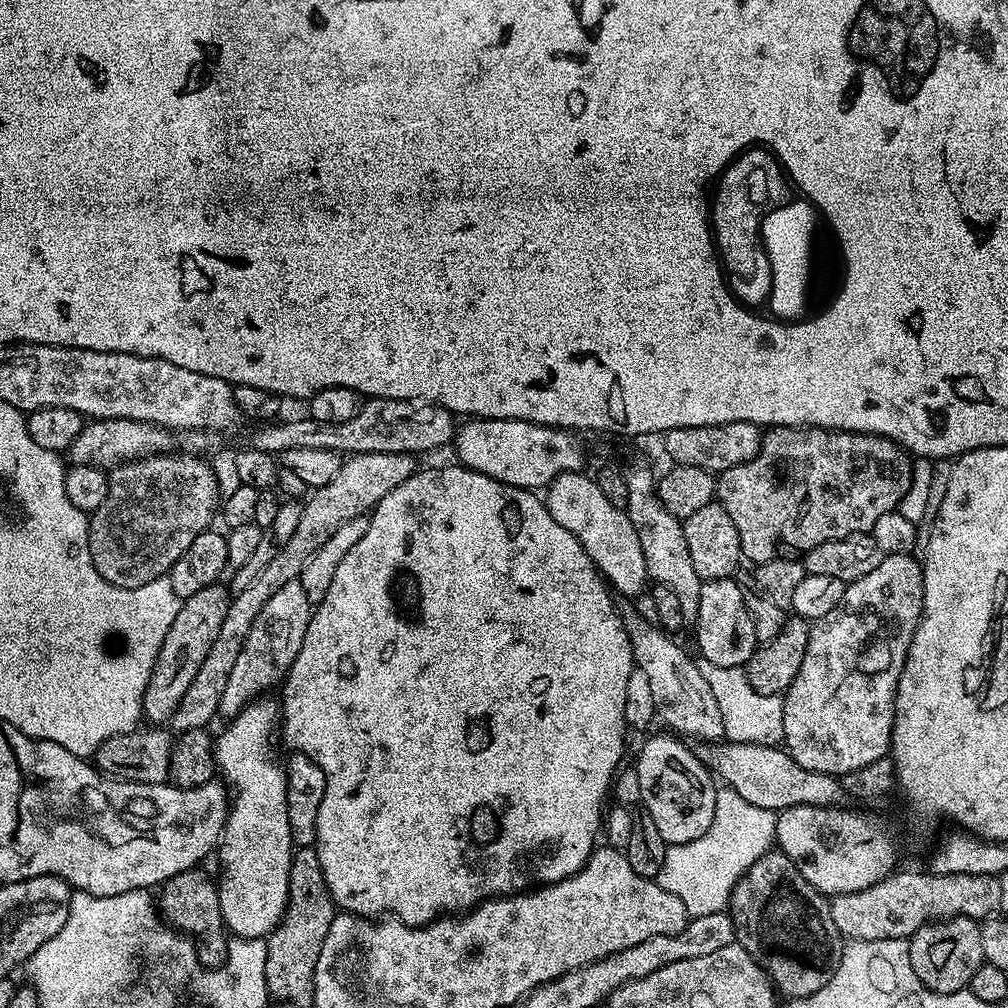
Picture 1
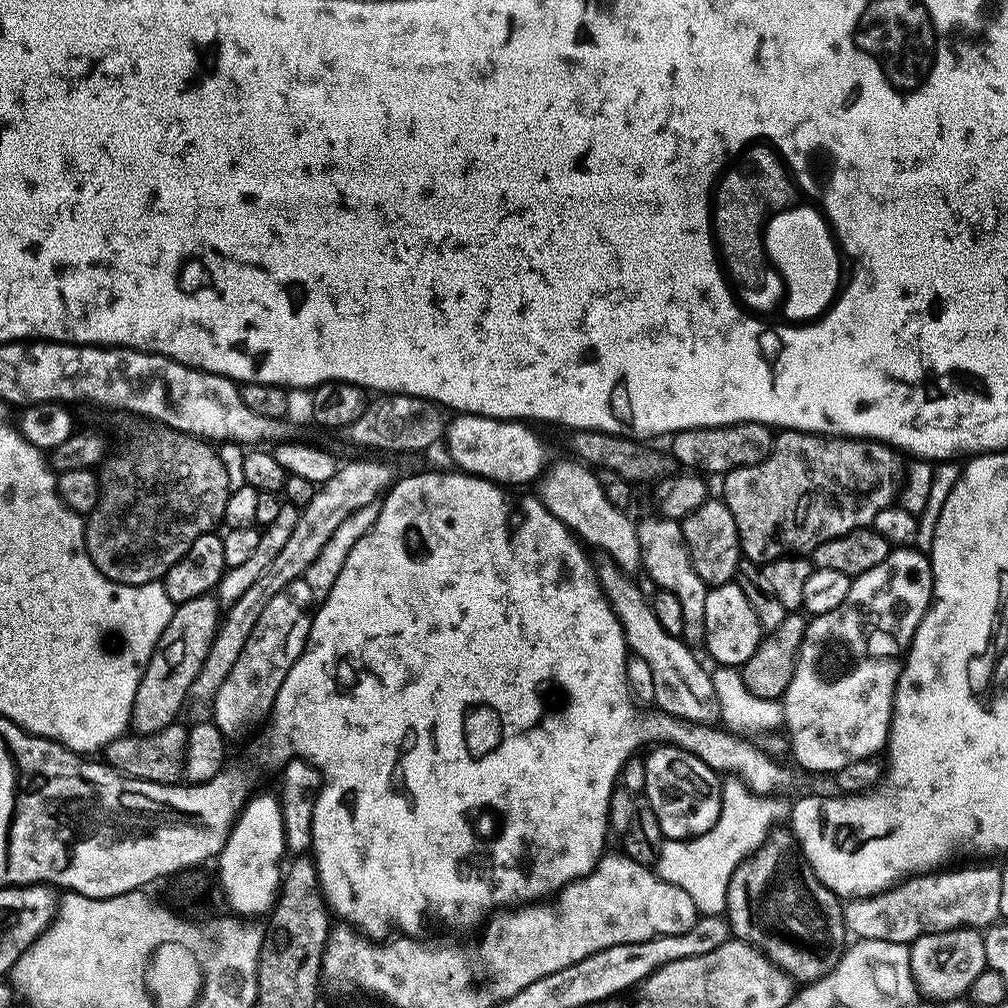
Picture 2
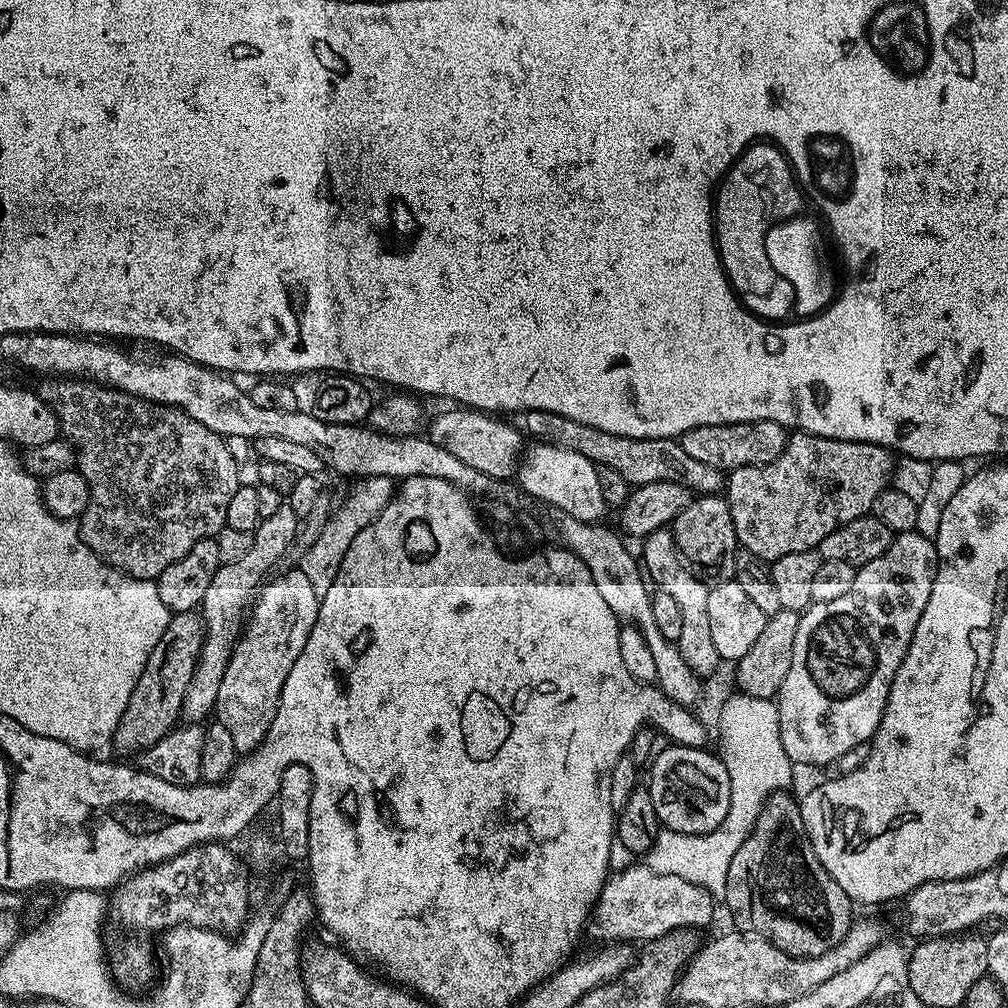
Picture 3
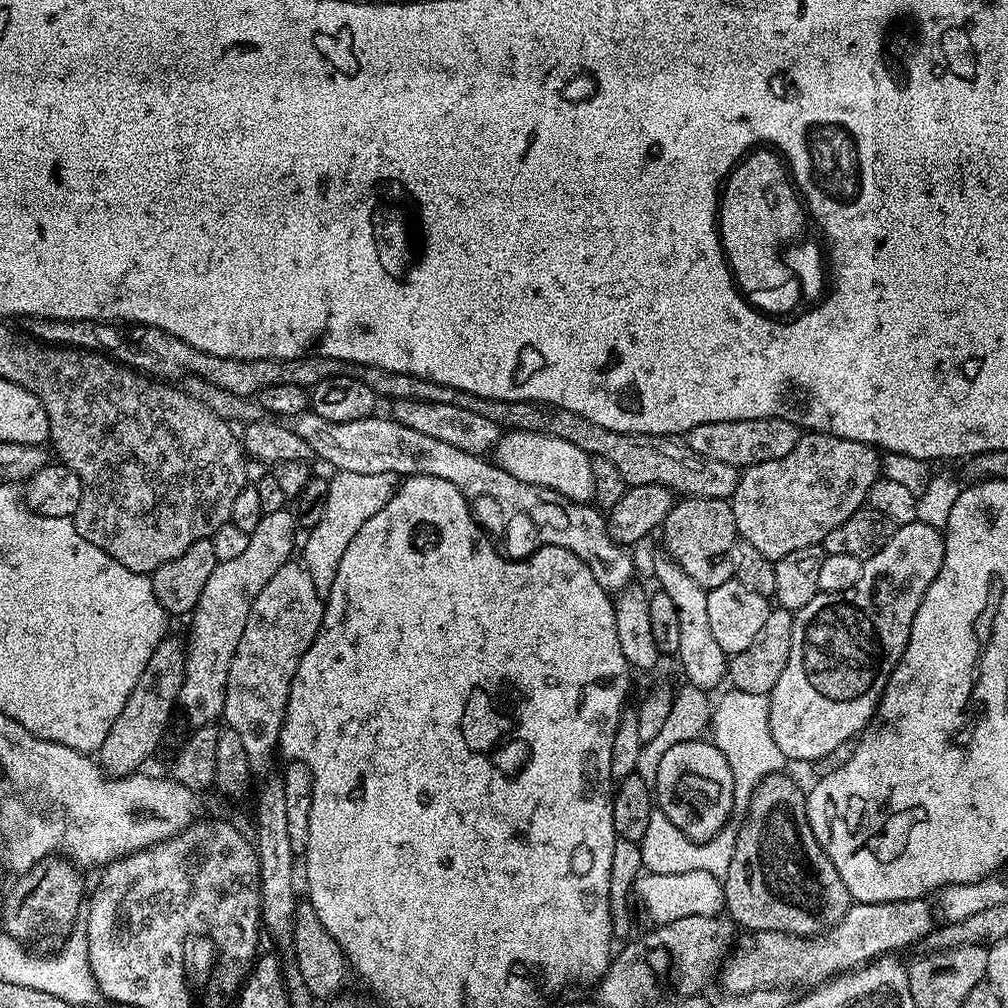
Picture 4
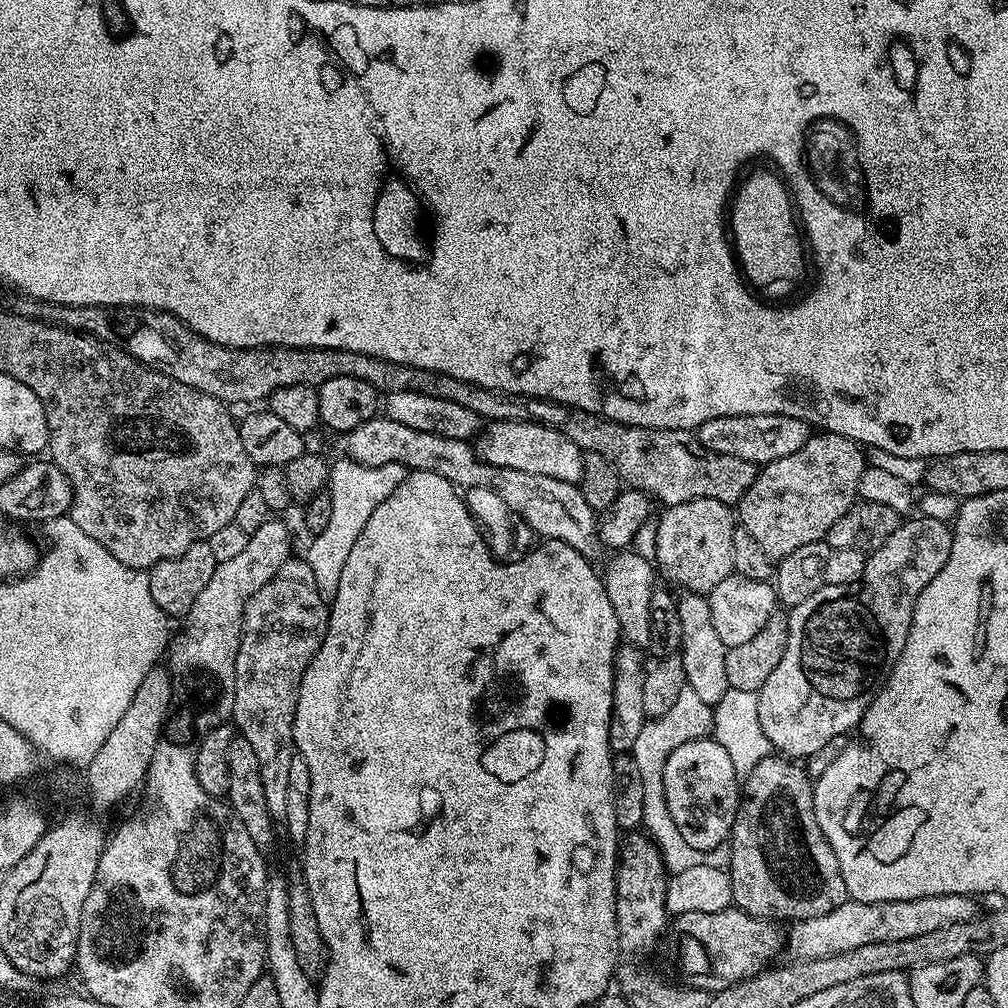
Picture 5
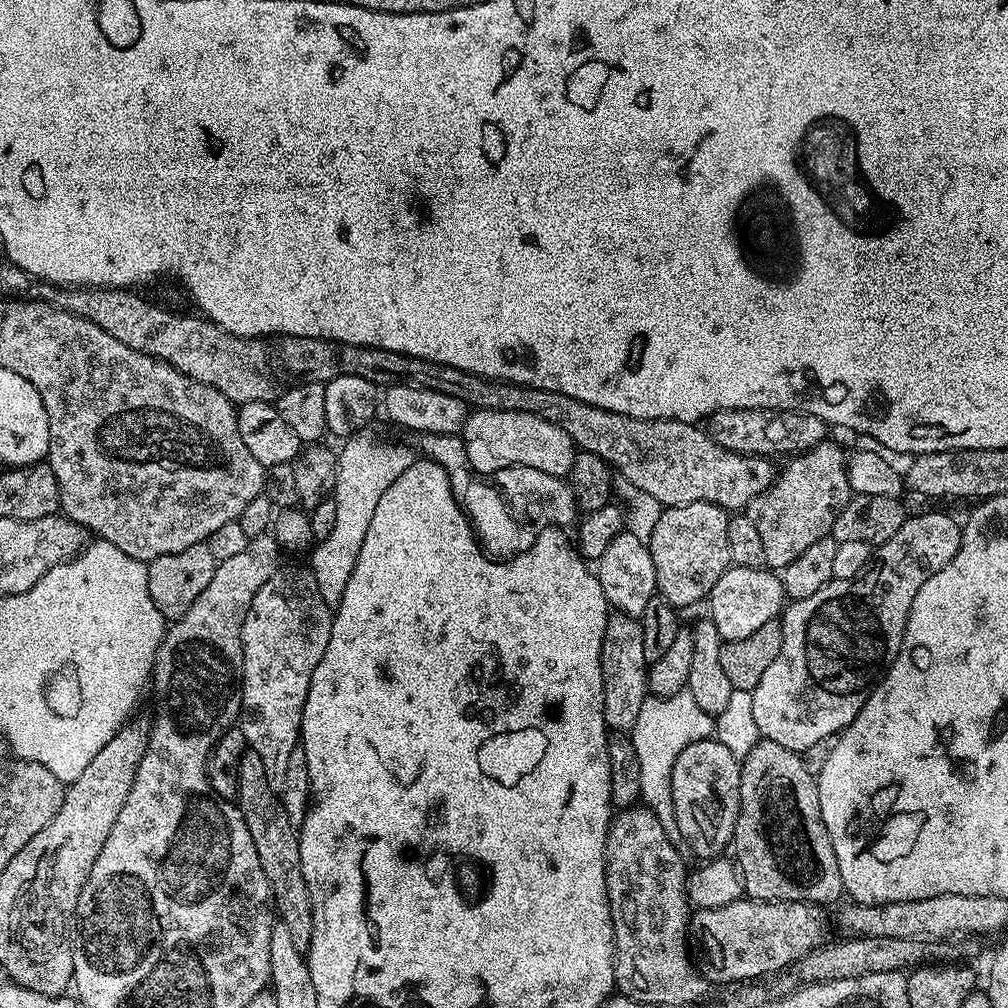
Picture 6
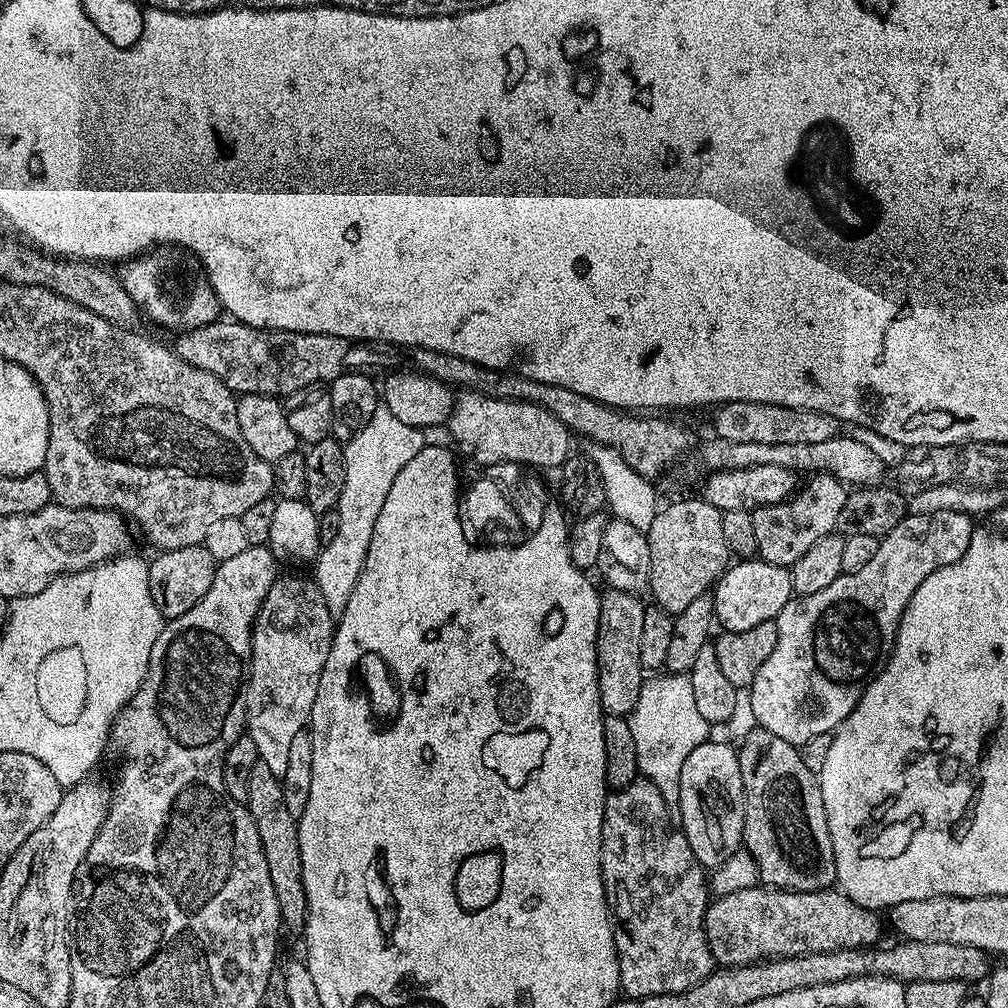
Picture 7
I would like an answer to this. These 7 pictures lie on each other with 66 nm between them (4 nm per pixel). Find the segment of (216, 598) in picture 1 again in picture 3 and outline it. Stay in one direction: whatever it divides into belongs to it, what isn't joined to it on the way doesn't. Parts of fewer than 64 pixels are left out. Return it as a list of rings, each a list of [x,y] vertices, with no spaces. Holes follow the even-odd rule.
[[[199,611],[178,612],[169,619],[166,634],[158,638],[158,646],[154,646],[142,670],[142,678],[138,678],[138,686],[134,686],[134,694],[130,694],[130,702],[118,722],[114,748],[120,752],[136,754],[154,746],[154,742],[177,727],[186,689],[190,686],[190,678],[194,678],[203,645],[204,617]]]

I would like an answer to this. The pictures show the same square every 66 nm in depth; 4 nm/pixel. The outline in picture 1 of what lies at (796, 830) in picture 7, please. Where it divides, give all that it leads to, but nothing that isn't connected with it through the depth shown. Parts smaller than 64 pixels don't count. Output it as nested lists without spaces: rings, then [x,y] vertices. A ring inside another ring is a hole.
[[[769,850],[762,858],[758,858],[758,862],[754,862],[754,866],[744,871],[732,891],[730,915],[736,923],[737,937],[743,938],[759,953],[760,964],[769,978],[778,985],[779,995],[788,1000],[797,1000],[814,994],[822,986],[826,986],[830,978],[834,978],[834,970],[838,970],[838,962],[842,958],[846,944],[838,926],[834,924],[829,897],[810,886],[810,882],[806,882],[806,878],[800,873],[800,865],[787,851],[776,851]]]

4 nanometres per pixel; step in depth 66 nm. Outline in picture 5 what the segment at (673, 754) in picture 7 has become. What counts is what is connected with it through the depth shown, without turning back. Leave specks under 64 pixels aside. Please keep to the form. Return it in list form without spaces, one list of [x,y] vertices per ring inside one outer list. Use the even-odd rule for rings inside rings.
[[[684,688],[682,694],[674,701],[674,706],[666,710],[666,714],[649,719],[642,726],[642,734],[638,734],[638,742],[634,742],[631,750],[631,756],[638,762],[638,770],[645,776],[642,782],[643,788],[646,789],[646,798],[642,802],[642,818],[644,819],[643,831],[656,844],[660,851],[660,857],[664,860],[664,867],[669,873],[675,874],[682,870],[690,870],[690,866],[699,864],[709,864],[719,868],[727,868],[728,858],[730,855],[727,847],[721,846],[712,849],[711,852],[694,850],[686,846],[686,838],[678,834],[674,822],[664,805],[664,787],[662,778],[664,777],[664,767],[666,758],[678,750],[678,746],[685,744],[687,740],[703,740],[712,732],[713,705],[702,702],[694,690]]]

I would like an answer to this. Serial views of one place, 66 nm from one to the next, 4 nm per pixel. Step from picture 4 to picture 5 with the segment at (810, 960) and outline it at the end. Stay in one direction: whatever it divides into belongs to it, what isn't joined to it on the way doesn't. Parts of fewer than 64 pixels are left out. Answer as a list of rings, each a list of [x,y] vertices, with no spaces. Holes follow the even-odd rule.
[[[938,894],[926,898],[910,898],[909,900],[891,900],[890,902],[862,902],[848,899],[838,910],[830,910],[830,914],[798,920],[786,932],[786,952],[793,961],[813,960],[814,958],[830,958],[834,954],[846,954],[846,950],[858,950],[858,946],[866,946],[870,942],[902,942],[902,938],[919,938],[921,934],[931,934],[933,930],[947,930],[958,922],[970,922],[978,914],[977,901],[970,896],[958,894]]]

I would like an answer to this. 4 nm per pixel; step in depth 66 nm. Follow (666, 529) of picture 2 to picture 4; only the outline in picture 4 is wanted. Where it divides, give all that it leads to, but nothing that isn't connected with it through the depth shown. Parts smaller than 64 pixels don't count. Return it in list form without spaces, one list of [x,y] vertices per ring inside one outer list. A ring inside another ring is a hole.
[[[656,555],[654,565],[655,583],[659,591],[670,594],[670,598],[674,598],[674,607],[678,610],[679,641],[675,655],[684,667],[684,676],[688,679],[685,681],[694,688],[713,690],[720,683],[725,683],[730,656],[722,650],[722,646],[718,646],[710,627],[706,614],[708,589],[698,586],[698,582],[694,582],[694,578],[690,578],[690,574],[686,574],[686,570],[682,570],[682,566],[678,566],[678,562],[674,562],[670,555]]]

